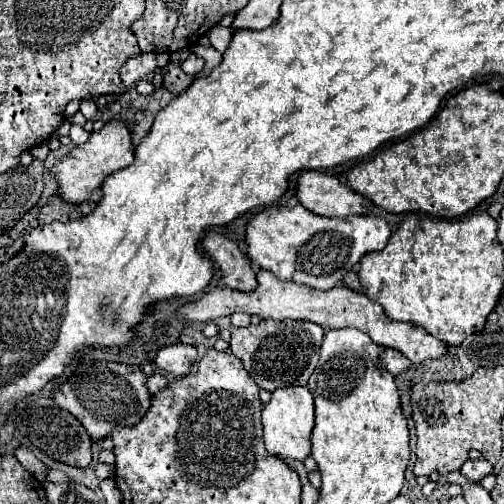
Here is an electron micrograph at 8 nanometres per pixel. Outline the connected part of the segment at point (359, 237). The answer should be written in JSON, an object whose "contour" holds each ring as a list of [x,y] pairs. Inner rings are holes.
{"contour":[[[297,204],[293,208],[271,206],[255,214],[247,224],[245,244],[253,266],[273,272],[279,280],[329,290],[343,280],[345,272],[349,272],[361,256],[383,250],[389,236],[391,228],[381,216],[357,214],[349,218],[323,218]]]}

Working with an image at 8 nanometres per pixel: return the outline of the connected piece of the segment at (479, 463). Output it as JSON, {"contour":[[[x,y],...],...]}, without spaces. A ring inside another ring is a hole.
{"contour":[[[479,458],[479,460],[467,460],[467,462],[461,466],[459,472],[461,472],[467,480],[477,482],[477,480],[481,480],[483,476],[491,474],[491,470],[493,470],[493,466],[491,466],[487,460]]]}

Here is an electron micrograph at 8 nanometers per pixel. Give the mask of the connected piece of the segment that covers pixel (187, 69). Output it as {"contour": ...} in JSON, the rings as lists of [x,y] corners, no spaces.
{"contour":[[[191,52],[191,56],[181,64],[181,70],[185,72],[185,74],[191,74],[191,76],[195,76],[195,74],[199,74],[204,68],[205,62],[204,59],[194,52]]]}

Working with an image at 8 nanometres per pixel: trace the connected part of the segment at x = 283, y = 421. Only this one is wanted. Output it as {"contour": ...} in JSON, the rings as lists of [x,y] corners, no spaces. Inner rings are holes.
{"contour":[[[287,386],[271,394],[269,404],[263,408],[263,440],[269,454],[291,460],[305,460],[311,454],[311,430],[313,430],[313,396],[307,386]]]}

